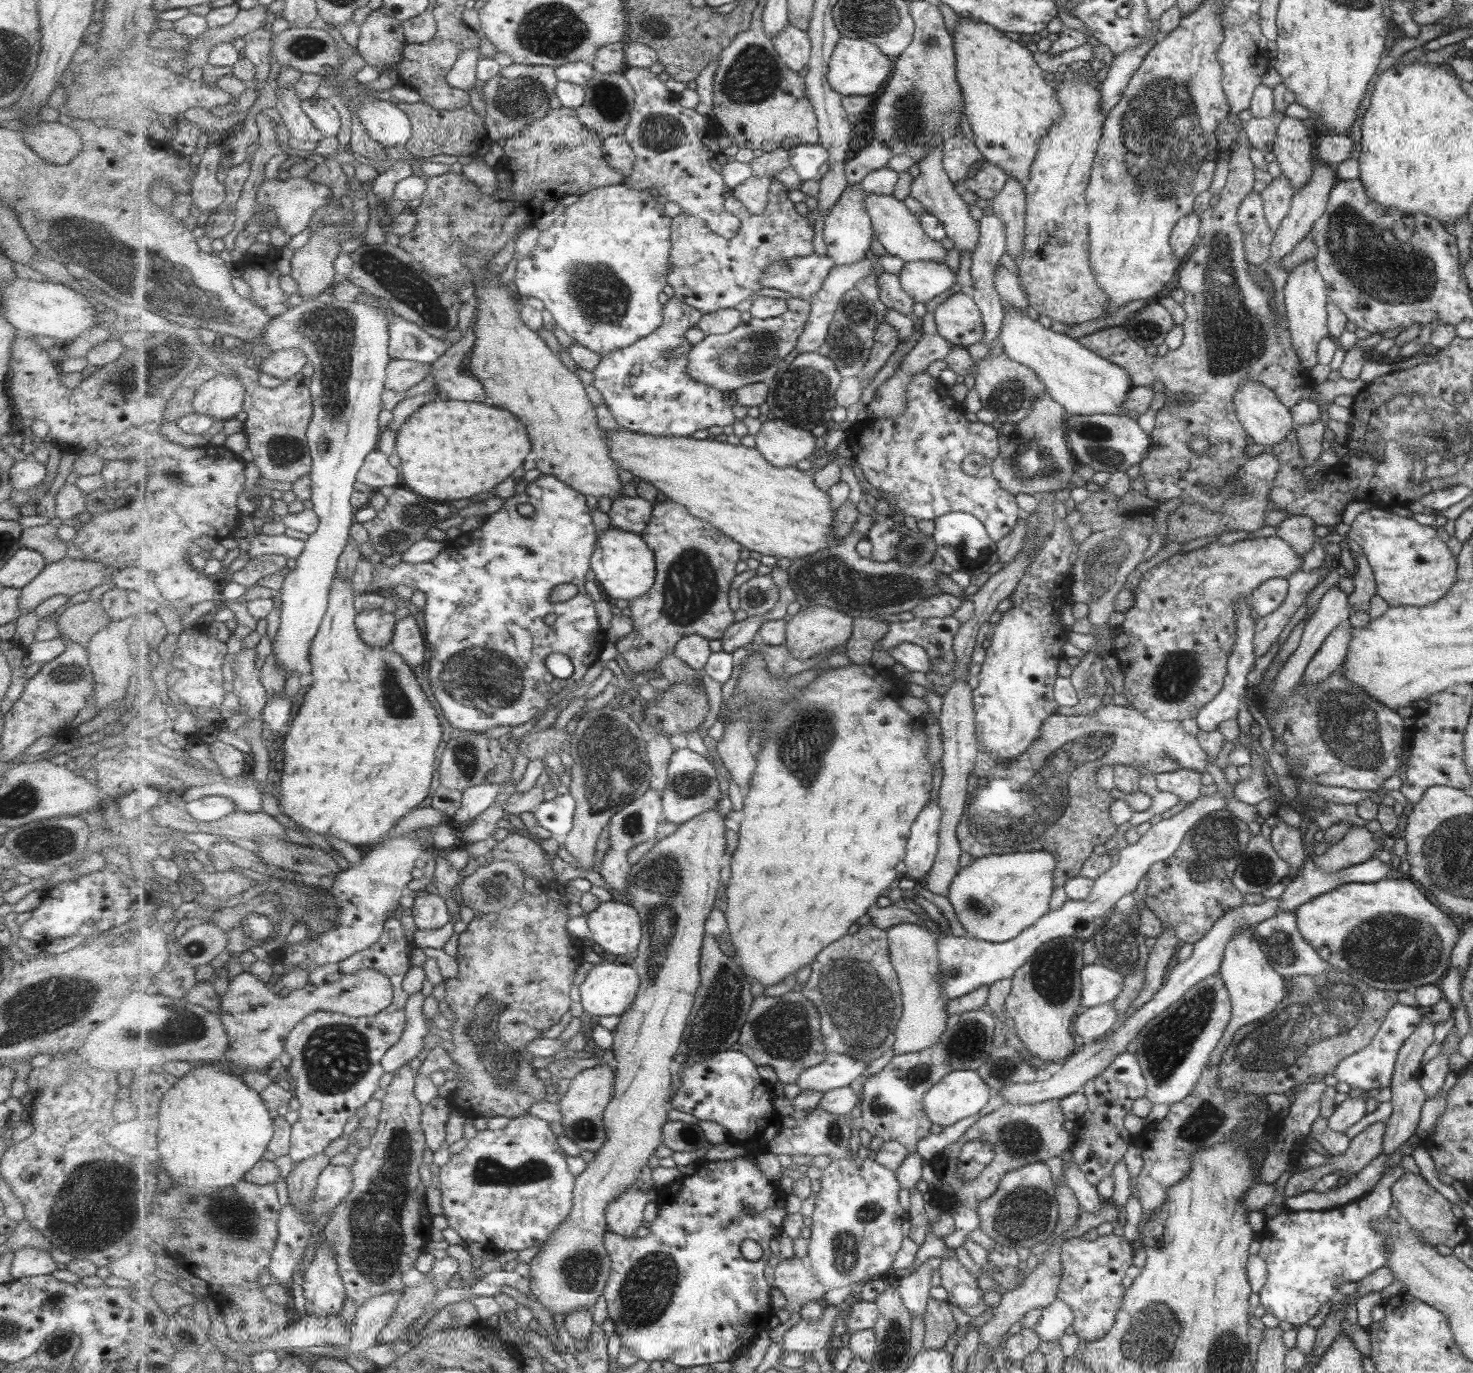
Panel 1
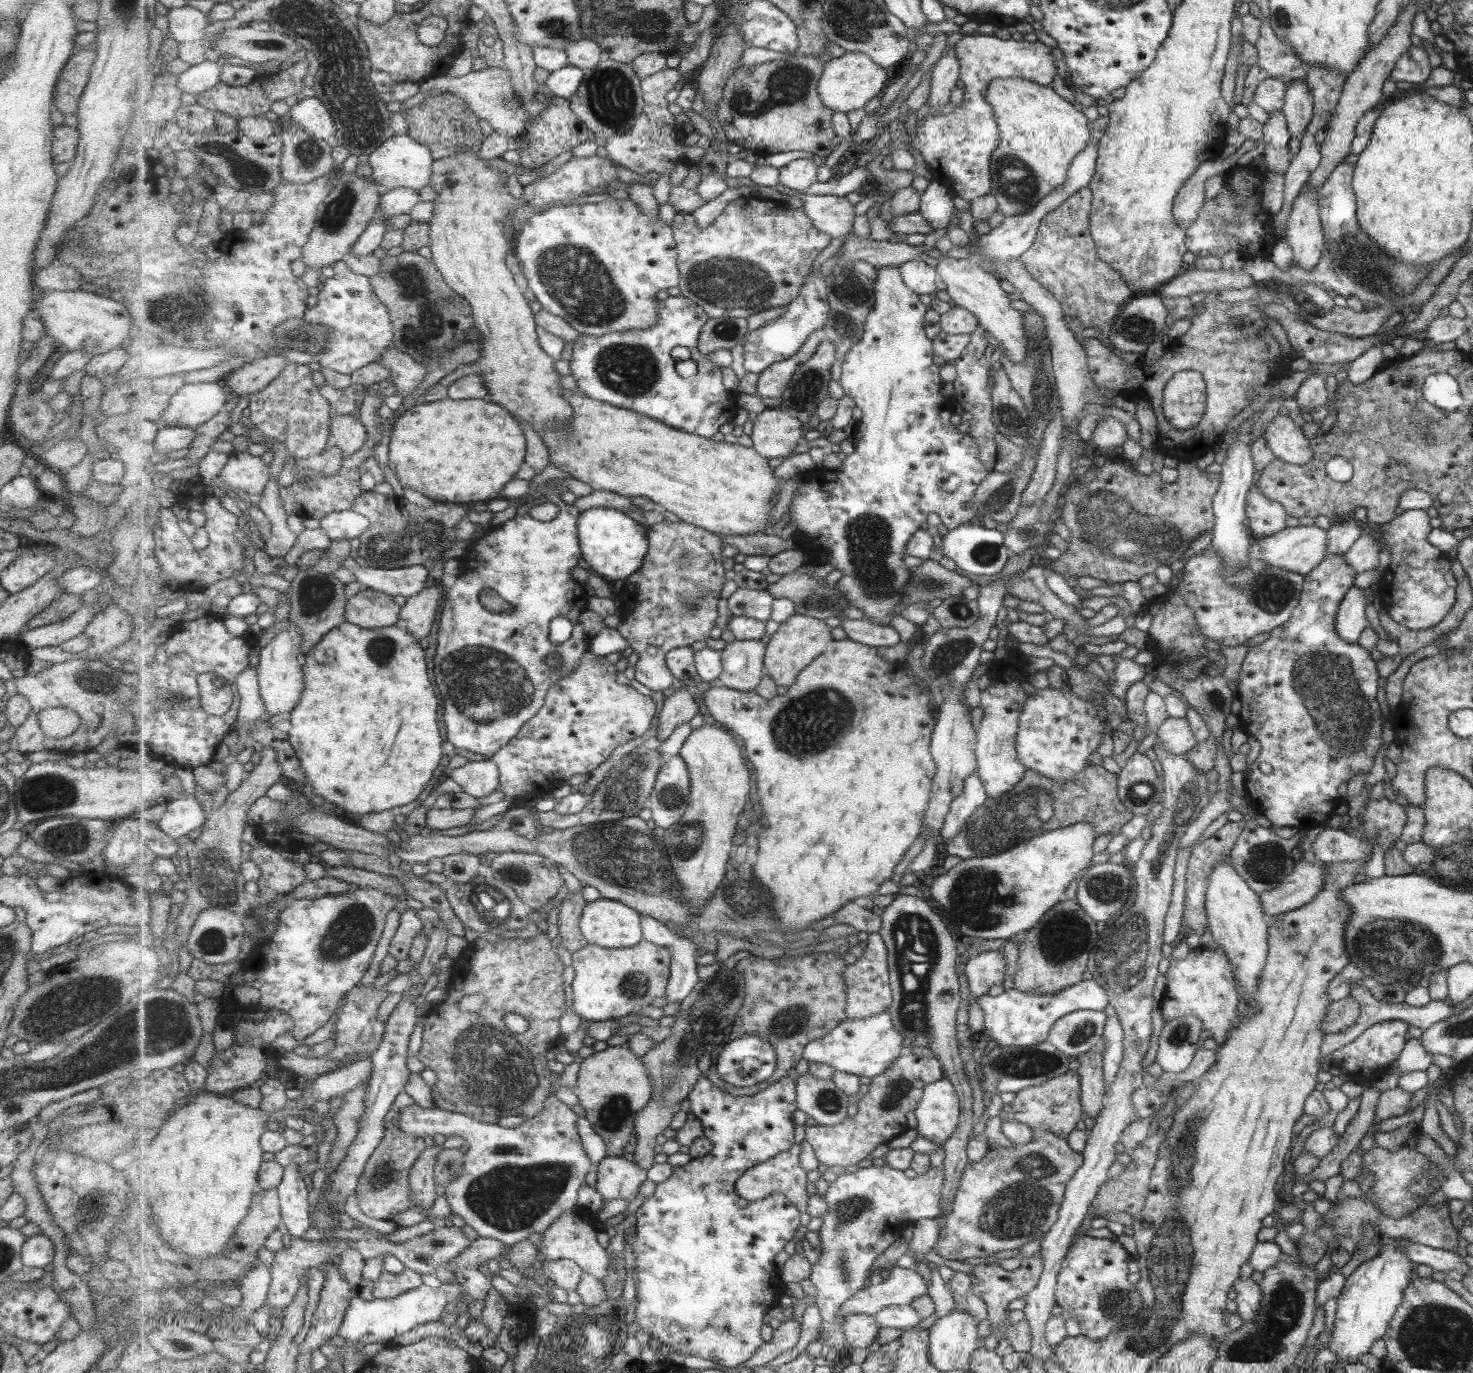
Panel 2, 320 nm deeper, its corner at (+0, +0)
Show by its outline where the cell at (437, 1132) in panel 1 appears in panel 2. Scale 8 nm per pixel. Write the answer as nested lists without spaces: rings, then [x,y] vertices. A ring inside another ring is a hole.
[[[434,1145],[424,1149],[419,1160],[414,1164],[410,1172],[412,1187],[412,1201],[416,1202],[417,1210],[426,1212],[433,1206],[437,1196],[436,1162],[437,1156],[443,1151],[443,1146]]]

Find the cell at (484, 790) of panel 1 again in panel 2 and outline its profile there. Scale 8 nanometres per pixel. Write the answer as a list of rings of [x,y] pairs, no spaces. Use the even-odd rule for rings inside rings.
[[[492,759],[469,761],[447,771],[447,774],[463,791],[477,799],[489,796],[500,788],[500,768]]]

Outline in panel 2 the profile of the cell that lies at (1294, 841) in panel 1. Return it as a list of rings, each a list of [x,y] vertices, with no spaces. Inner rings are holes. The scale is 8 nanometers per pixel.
[[[1327,554],[1311,573],[1304,575],[1300,603],[1288,621],[1268,631],[1266,640],[1249,647],[1240,665],[1235,695],[1241,710],[1237,716],[1245,734],[1254,736],[1261,746],[1260,754],[1244,776],[1245,796],[1251,813],[1265,816],[1271,828],[1287,826],[1307,831],[1325,824],[1329,816],[1321,814],[1329,814],[1339,804],[1335,802],[1337,786],[1353,775],[1366,776],[1381,744],[1381,710],[1375,700],[1379,696],[1375,694],[1379,676],[1375,662],[1356,642],[1345,642],[1336,633],[1336,613],[1355,574],[1343,555]],[[1261,762],[1271,766],[1269,774],[1259,771]]]

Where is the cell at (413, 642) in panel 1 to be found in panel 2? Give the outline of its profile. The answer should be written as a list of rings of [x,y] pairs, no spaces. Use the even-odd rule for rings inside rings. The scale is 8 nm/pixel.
[[[439,581],[438,585],[431,582],[419,594],[411,596],[402,606],[398,626],[409,630],[418,639],[429,636],[441,606],[443,592],[443,586]]]

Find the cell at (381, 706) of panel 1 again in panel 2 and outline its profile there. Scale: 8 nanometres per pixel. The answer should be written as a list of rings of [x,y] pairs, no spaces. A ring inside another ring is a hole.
[[[346,621],[339,627],[331,630],[331,632],[328,632],[314,649],[312,648],[307,652],[303,667],[305,690],[300,703],[291,713],[291,729],[289,733],[291,744],[295,747],[298,753],[297,756],[306,772],[307,784],[312,786],[313,792],[323,797],[326,800],[326,804],[335,806],[339,812],[346,811],[347,813],[351,812],[351,814],[360,815],[397,811],[398,807],[417,800],[417,796],[425,790],[425,786],[433,778],[433,772],[439,768],[441,759],[443,759],[443,736],[441,736],[441,726],[439,726],[439,706],[441,706],[441,700],[439,700],[439,696],[435,692],[435,686],[431,682],[429,664],[427,664],[427,652],[421,648],[419,639],[414,634],[411,634],[409,630],[398,625],[366,629]],[[353,708],[365,708],[365,710],[361,710],[365,714],[361,714],[361,722],[357,722],[357,724],[385,724],[385,726],[351,726],[351,724],[355,724],[353,722],[353,714],[351,714]]]

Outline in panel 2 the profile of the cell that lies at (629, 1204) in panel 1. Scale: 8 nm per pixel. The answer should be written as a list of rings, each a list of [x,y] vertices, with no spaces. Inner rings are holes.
[[[607,1155],[597,1166],[596,1189],[608,1202],[613,1199],[633,1200],[647,1180],[647,1170],[624,1156]]]

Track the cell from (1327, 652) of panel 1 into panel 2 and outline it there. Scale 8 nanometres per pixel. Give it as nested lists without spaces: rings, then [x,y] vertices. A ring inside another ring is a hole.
[[[1357,587],[1349,588],[1344,595],[1344,601],[1340,603],[1340,607],[1336,613],[1336,633],[1340,635],[1345,642],[1355,643],[1362,633],[1362,630],[1368,626],[1365,616],[1365,605],[1367,604],[1363,591]]]

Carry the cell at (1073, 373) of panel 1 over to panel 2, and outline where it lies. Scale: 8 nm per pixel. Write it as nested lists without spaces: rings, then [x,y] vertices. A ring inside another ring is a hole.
[[[945,254],[939,258],[936,270],[940,275],[939,283],[949,295],[954,306],[976,315],[979,328],[987,331],[996,339],[1010,361],[1024,361],[1028,339],[1023,327],[1023,318],[1020,317],[1019,311],[1009,307],[1011,296],[1003,292],[997,279],[984,272],[972,258],[952,259],[946,257]]]

